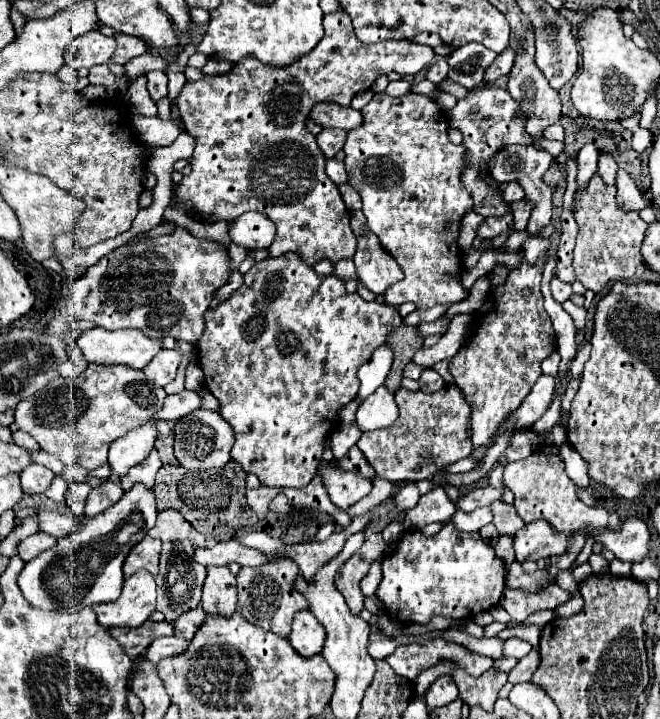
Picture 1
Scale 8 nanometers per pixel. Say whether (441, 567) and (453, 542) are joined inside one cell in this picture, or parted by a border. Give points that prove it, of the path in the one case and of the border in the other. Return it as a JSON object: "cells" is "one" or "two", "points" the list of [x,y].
{"cells":"one","points":[[449,546]]}

